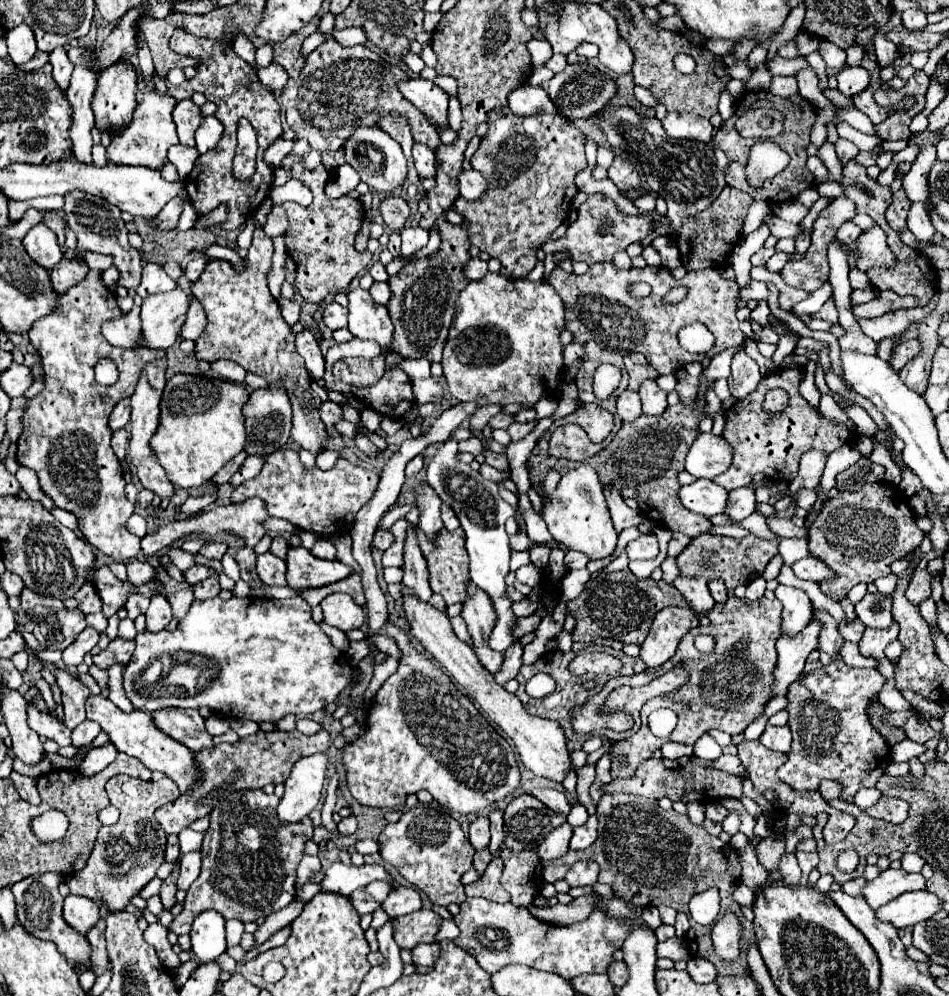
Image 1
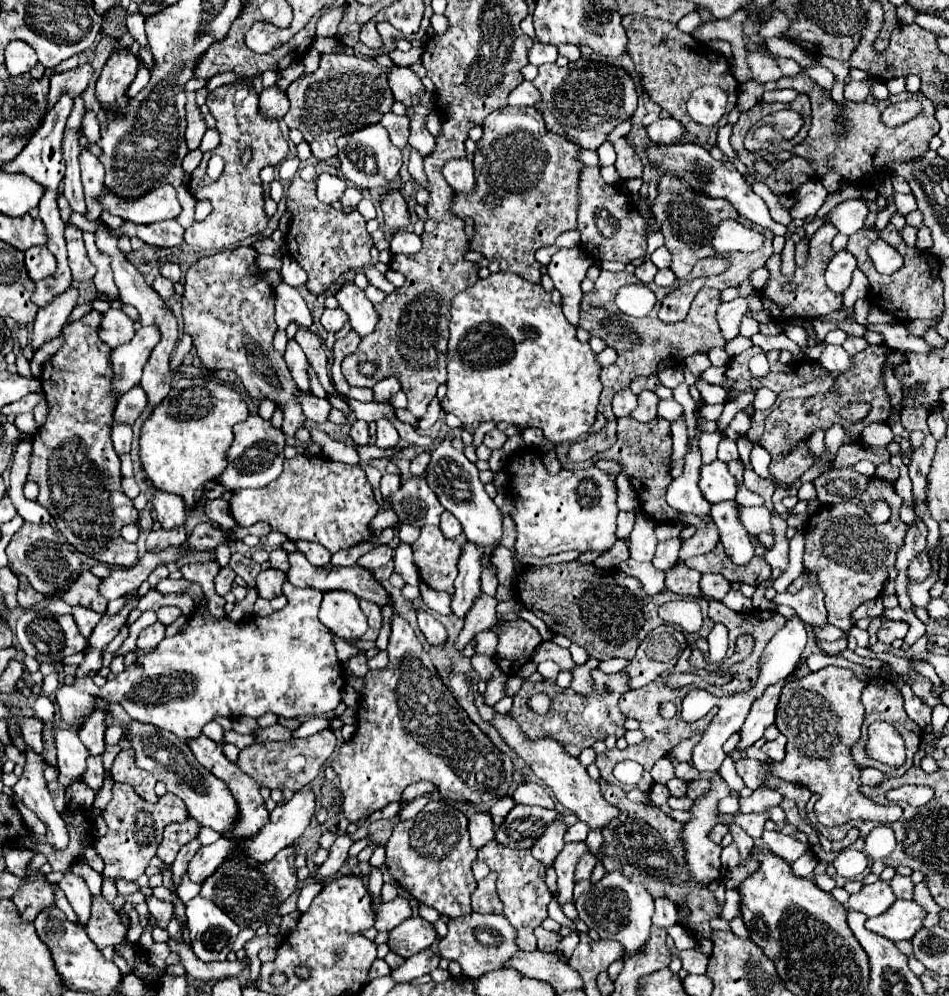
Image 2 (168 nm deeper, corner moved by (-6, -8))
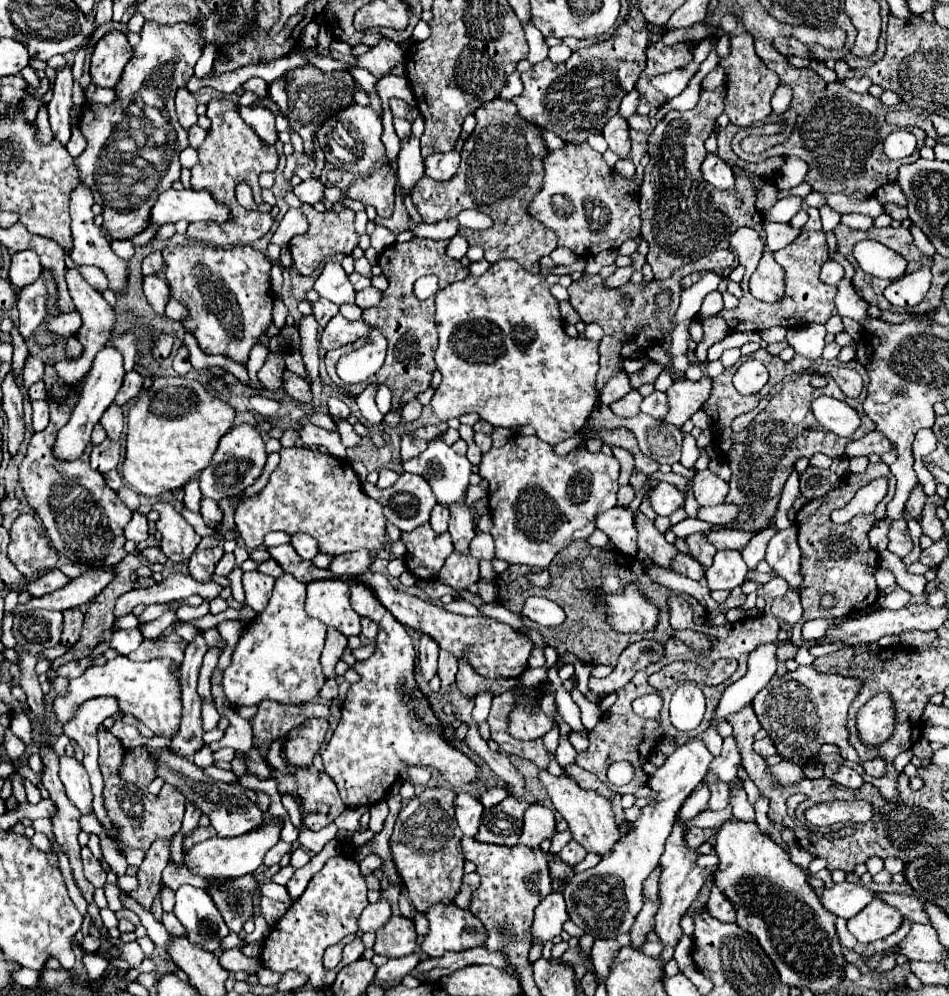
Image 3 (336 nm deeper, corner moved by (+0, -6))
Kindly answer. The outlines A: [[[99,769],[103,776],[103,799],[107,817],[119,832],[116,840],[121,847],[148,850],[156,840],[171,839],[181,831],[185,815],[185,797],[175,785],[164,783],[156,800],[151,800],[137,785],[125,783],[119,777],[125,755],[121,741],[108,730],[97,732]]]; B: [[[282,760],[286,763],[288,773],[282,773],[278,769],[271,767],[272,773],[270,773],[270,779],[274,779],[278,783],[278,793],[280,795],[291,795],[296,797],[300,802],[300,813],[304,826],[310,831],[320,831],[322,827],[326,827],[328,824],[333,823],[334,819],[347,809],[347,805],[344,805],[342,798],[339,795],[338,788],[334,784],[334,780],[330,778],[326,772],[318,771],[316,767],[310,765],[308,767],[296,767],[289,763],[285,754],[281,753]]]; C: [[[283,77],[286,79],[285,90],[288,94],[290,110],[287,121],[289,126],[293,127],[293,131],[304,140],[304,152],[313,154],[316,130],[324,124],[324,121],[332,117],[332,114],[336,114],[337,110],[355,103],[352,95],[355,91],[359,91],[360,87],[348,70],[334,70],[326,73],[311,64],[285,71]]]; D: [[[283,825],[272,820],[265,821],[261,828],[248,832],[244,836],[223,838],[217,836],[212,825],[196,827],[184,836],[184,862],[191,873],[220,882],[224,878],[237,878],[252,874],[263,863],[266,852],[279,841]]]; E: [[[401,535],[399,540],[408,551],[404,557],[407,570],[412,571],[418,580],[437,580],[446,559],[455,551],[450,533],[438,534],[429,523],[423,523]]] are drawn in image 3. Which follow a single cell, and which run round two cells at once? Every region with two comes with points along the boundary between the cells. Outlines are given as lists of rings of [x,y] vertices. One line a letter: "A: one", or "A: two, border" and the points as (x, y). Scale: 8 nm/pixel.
A: one
B: one
C: one
D: two, border (216, 836), (196, 842), (184, 854)
E: one

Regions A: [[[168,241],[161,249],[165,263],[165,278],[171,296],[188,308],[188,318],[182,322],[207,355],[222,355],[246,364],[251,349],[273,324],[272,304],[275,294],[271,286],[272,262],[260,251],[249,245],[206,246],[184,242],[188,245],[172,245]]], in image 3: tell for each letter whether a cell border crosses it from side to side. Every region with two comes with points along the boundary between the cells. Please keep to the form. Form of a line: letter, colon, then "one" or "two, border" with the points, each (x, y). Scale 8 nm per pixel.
A: one

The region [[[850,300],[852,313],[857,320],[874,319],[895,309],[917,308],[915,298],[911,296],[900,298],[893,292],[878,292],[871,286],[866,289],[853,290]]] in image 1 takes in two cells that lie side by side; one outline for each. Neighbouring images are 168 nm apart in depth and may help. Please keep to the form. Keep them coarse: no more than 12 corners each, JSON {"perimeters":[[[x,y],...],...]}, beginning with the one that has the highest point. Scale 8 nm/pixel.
{"perimeters":[[[871,286],[853,290],[851,304],[863,304],[875,299],[878,290]],[[893,292],[868,303],[851,304],[859,319],[874,319],[895,309],[917,308],[915,298]]]}

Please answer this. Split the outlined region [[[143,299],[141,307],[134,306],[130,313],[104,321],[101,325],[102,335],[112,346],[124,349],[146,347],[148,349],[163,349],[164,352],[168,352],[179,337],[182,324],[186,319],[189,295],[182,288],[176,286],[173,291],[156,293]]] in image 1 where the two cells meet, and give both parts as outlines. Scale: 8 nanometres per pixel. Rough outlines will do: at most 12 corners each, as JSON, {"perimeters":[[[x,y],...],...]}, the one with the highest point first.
{"perimeters":[[[173,291],[143,298],[137,348],[170,351],[189,307]],[[141,307],[102,323],[102,335],[112,346],[137,349]]]}

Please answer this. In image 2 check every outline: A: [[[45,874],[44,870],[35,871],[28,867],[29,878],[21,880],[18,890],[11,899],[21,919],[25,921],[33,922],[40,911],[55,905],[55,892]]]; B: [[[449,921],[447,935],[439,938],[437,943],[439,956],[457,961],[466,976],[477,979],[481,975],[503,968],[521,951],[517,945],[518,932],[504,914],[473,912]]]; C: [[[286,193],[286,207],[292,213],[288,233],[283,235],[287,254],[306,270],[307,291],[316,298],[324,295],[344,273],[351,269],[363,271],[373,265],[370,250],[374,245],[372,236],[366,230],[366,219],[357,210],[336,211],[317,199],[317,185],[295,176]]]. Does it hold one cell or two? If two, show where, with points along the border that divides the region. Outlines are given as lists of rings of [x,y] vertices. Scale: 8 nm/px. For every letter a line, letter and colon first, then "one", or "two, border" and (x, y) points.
A: one
B: one
C: one

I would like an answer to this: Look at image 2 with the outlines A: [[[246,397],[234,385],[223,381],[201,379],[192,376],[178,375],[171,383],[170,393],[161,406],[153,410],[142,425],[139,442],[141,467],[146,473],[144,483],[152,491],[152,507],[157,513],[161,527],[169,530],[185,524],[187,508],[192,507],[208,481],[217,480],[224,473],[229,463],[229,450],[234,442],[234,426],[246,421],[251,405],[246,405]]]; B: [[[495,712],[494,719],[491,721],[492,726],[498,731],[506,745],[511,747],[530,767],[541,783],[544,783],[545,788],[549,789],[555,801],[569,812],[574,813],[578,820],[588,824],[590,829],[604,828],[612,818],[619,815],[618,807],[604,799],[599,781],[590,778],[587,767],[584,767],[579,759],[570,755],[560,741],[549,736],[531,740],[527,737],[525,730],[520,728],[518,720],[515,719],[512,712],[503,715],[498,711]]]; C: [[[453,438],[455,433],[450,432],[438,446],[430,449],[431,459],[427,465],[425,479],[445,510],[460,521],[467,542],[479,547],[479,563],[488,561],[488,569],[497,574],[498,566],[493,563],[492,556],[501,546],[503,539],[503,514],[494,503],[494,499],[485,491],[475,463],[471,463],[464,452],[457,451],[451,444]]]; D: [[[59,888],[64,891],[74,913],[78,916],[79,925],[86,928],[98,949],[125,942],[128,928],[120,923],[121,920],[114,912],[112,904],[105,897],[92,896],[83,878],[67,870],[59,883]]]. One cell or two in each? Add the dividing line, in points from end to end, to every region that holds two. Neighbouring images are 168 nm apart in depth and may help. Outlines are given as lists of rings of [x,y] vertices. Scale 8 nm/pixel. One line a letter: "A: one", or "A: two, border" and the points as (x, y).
A: two, border (146, 478), (161, 490), (178, 494), (184, 500)
B: one
C: one
D: two, border (92, 896), (91, 917), (85, 927)

